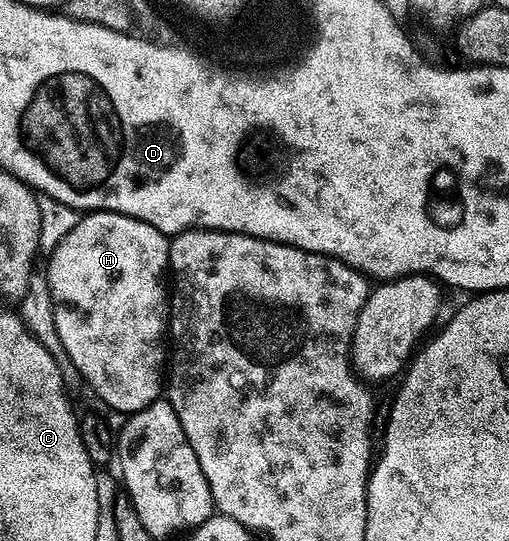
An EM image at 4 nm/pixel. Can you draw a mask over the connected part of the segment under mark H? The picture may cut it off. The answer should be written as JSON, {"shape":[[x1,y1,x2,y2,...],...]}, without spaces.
{"shape":[[88,211,81,216,79,223,62,239,62,243,51,250,46,268,48,285,52,288,54,323,57,324,58,336,66,347,66,354,74,363,74,367,81,373,87,388,93,389,112,409,117,409,123,415,131,415,142,411,150,403,154,403,161,396,162,386,166,381,166,349,164,353,163,337,166,337,166,293,164,297,164,269,169,268,168,250,169,238,162,231,158,231,150,223,140,221,137,217,127,217,124,213,109,213,107,211]]}

